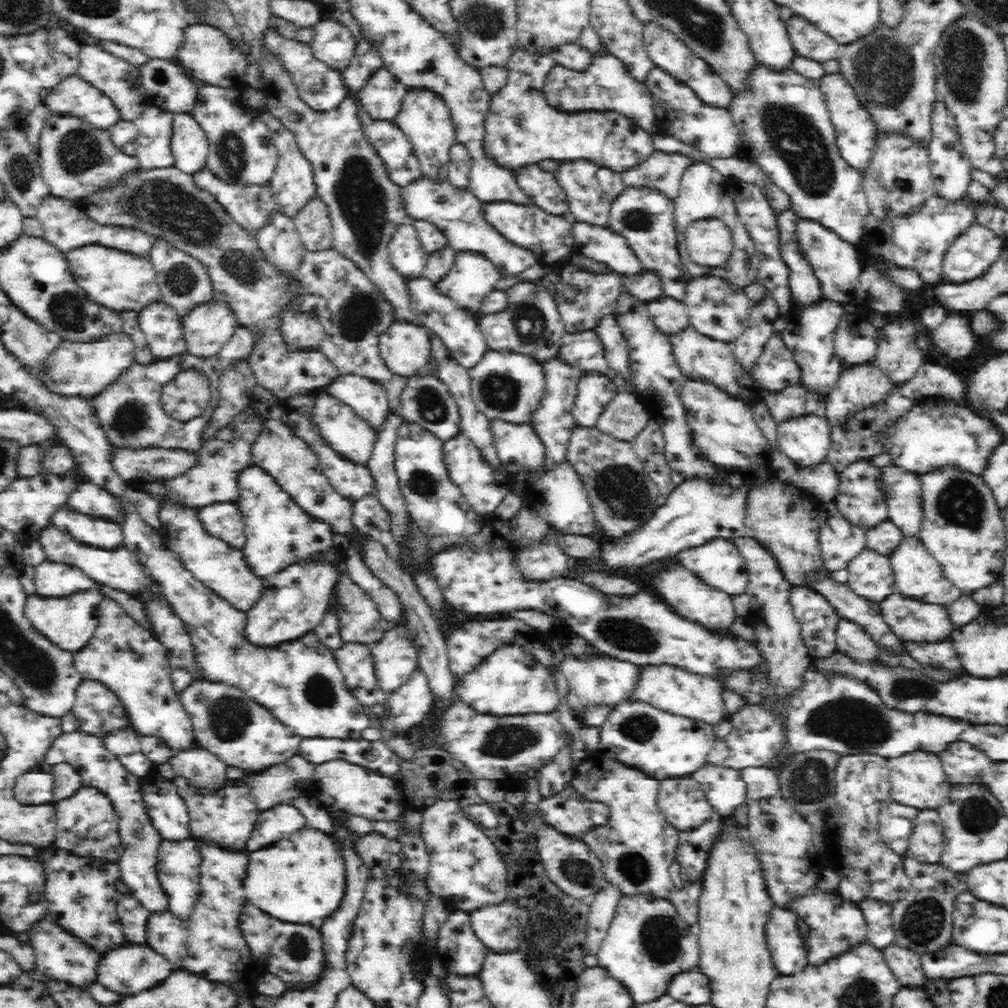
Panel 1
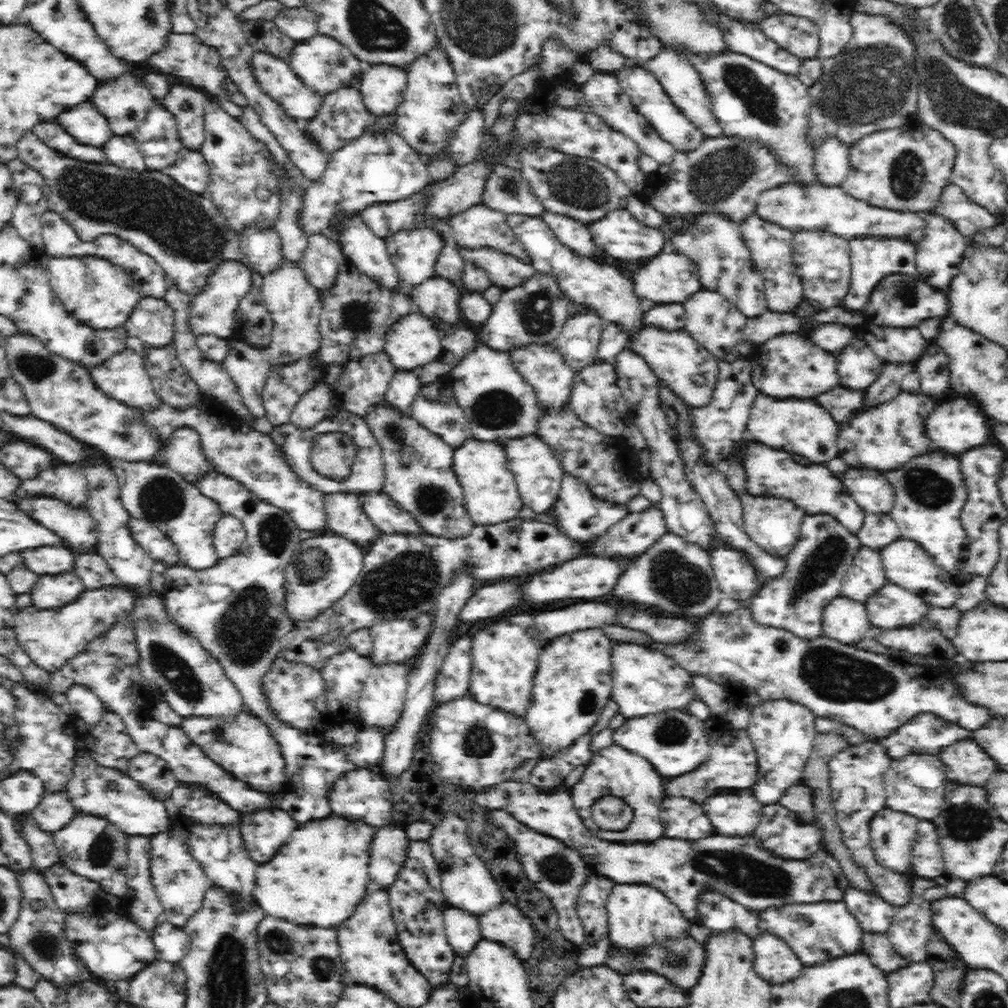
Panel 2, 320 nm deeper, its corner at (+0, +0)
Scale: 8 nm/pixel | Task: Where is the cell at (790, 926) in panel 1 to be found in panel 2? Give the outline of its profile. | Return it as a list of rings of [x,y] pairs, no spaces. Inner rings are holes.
[[[761,931],[754,938],[754,966],[760,977],[772,985],[796,978],[802,961],[783,938],[770,931]]]

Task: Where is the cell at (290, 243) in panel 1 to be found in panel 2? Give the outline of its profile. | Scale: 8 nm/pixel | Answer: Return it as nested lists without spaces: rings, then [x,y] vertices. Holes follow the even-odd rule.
[[[283,257],[280,264],[268,271],[260,281],[262,301],[273,322],[270,346],[258,349],[244,342],[242,338],[231,337],[228,341],[230,353],[223,361],[224,366],[242,393],[244,405],[256,415],[256,418],[266,414],[261,399],[261,391],[268,380],[268,374],[280,366],[308,358],[320,350],[321,334],[319,320],[322,312],[321,294],[312,285],[301,263]]]

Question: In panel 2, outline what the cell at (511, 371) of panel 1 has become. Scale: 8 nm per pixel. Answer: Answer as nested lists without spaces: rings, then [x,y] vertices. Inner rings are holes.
[[[478,346],[468,353],[448,373],[450,390],[470,423],[474,439],[498,442],[504,445],[508,438],[536,434],[544,409],[541,407],[534,387],[526,382],[524,375],[516,369],[508,351]]]

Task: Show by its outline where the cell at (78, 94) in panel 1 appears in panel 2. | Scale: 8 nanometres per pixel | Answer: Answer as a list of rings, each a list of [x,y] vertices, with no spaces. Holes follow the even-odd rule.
[[[90,100],[64,110],[57,121],[82,144],[103,147],[113,135],[106,115],[101,114]]]

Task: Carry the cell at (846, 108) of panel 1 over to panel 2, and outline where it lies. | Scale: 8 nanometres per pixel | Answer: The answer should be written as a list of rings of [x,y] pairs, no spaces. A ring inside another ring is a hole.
[[[828,133],[816,148],[815,168],[820,183],[838,187],[851,170],[851,145]]]

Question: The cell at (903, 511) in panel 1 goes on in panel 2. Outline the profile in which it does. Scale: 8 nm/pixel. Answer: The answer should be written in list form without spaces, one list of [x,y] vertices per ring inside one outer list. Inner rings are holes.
[[[851,466],[840,480],[866,513],[889,514],[896,505],[896,489],[883,471]]]

